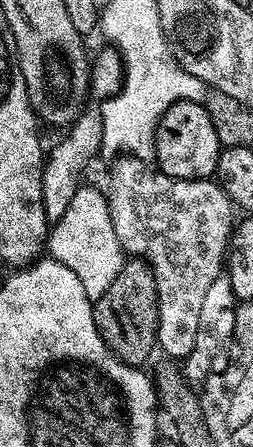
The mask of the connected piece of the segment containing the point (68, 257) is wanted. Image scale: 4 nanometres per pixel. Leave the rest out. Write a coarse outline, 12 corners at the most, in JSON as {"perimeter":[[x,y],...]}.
{"perimeter":[[81,184],[47,256],[92,302],[126,262],[103,188]]}

